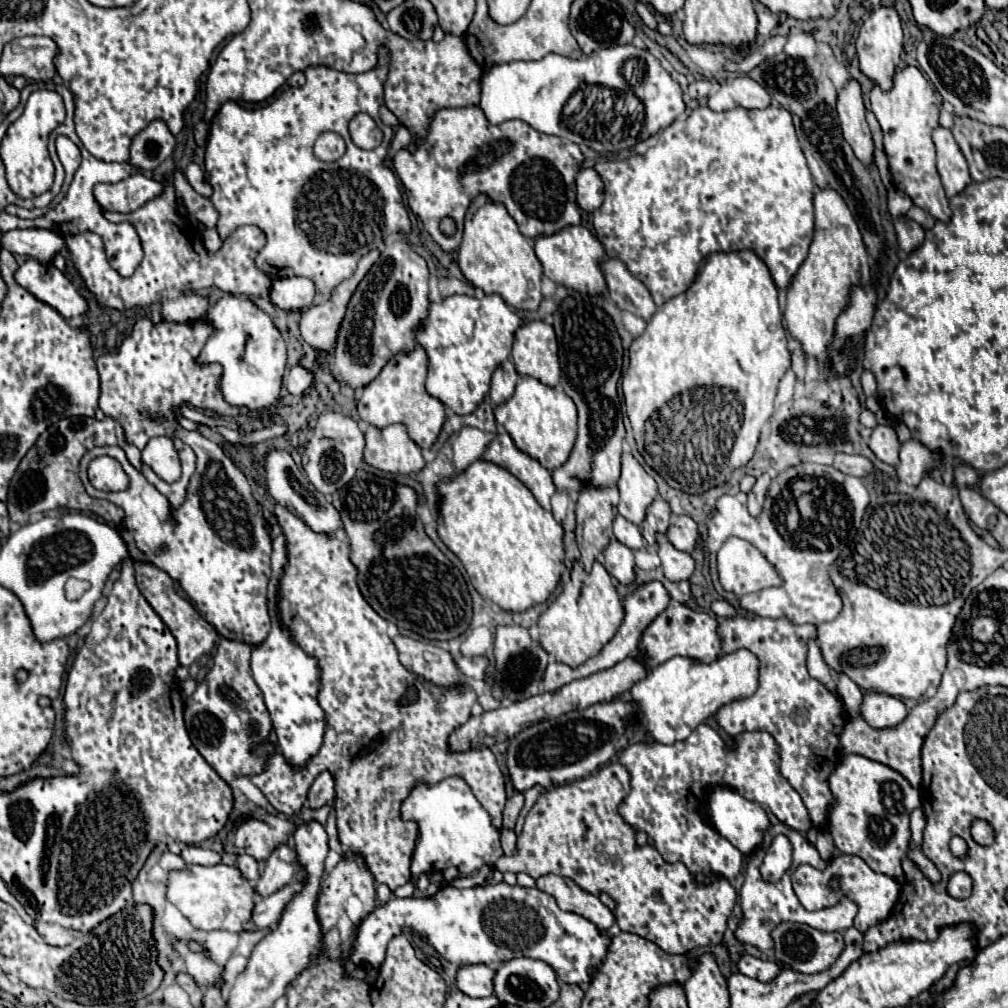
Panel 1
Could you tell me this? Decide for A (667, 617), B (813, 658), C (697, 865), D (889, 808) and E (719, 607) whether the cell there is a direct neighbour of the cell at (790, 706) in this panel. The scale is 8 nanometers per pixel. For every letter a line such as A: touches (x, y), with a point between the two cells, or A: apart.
A: touches (720, 636)
B: touches (808, 672)
C: touches (779, 763)
D: touches (831, 791)
E: touches (727, 617)

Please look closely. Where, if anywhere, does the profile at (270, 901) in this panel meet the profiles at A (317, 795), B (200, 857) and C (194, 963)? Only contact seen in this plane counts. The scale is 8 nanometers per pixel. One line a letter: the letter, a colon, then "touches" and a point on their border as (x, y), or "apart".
A: apart
B: apart
C: apart

